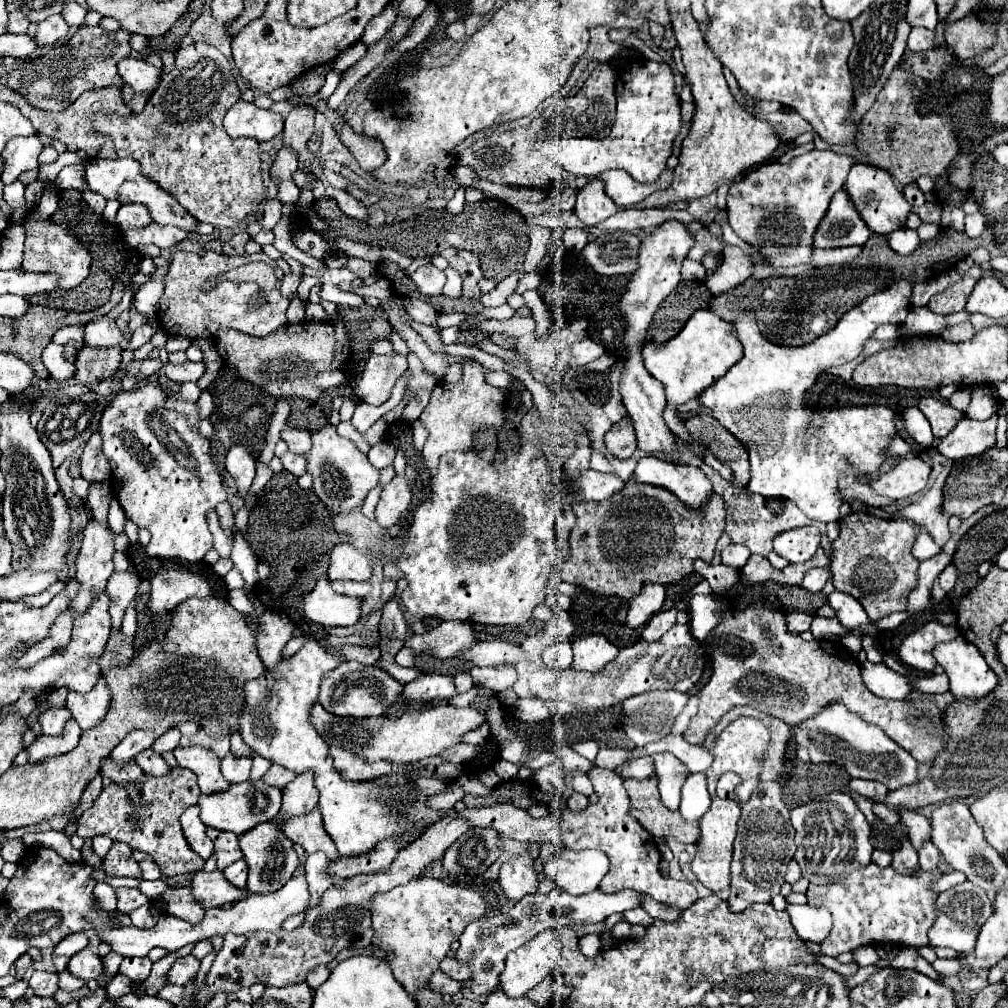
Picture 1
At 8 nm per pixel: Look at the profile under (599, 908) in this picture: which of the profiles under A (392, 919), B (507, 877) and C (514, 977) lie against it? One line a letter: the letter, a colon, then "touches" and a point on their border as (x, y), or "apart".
A: touches (470, 923)
B: touches (524, 895)
C: touches (518, 948)

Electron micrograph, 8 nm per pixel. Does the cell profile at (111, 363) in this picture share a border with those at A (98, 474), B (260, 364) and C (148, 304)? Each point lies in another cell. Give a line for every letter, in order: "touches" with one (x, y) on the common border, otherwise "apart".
A: apart
B: apart
C: apart

